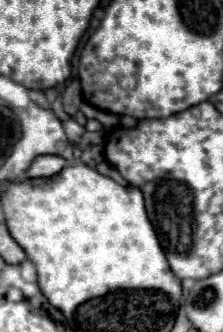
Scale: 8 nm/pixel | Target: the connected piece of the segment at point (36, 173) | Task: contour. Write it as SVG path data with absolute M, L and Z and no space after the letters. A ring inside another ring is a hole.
M44 155L36 157L30 169L26 171L26 177L52 177L66 165L66 159L60 155Z

